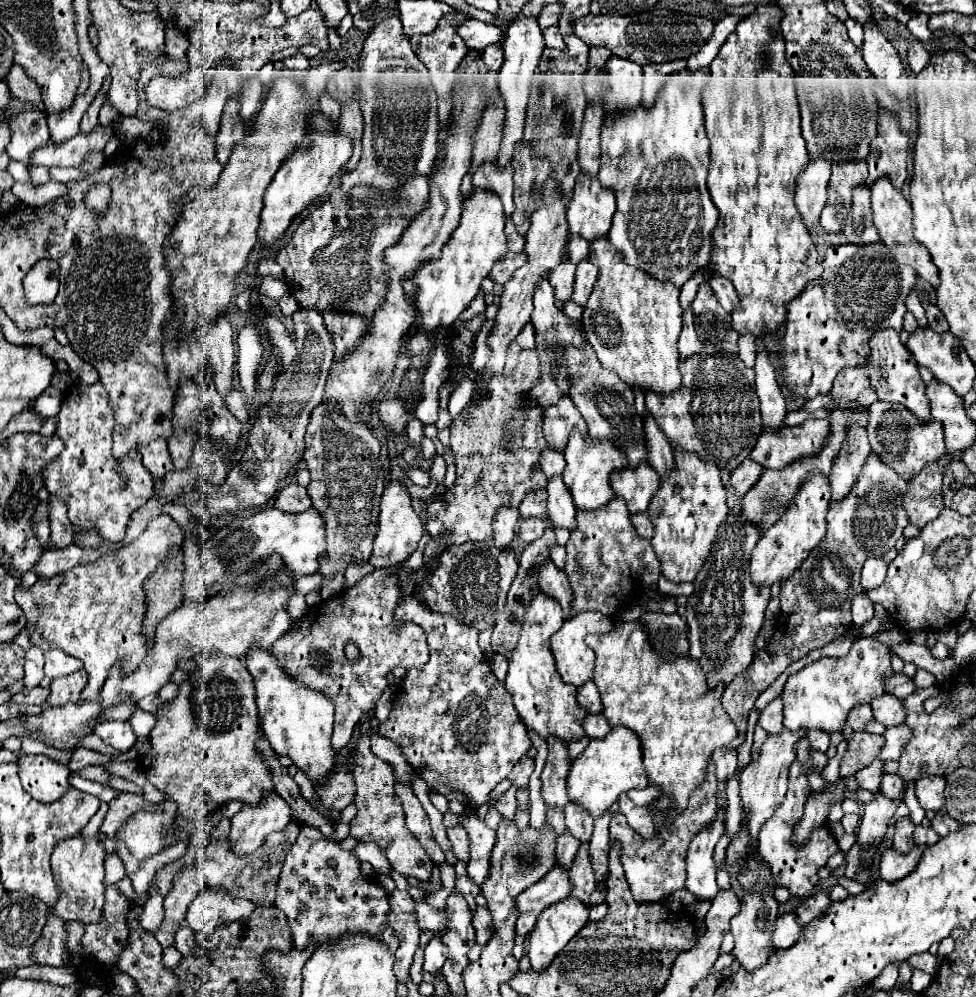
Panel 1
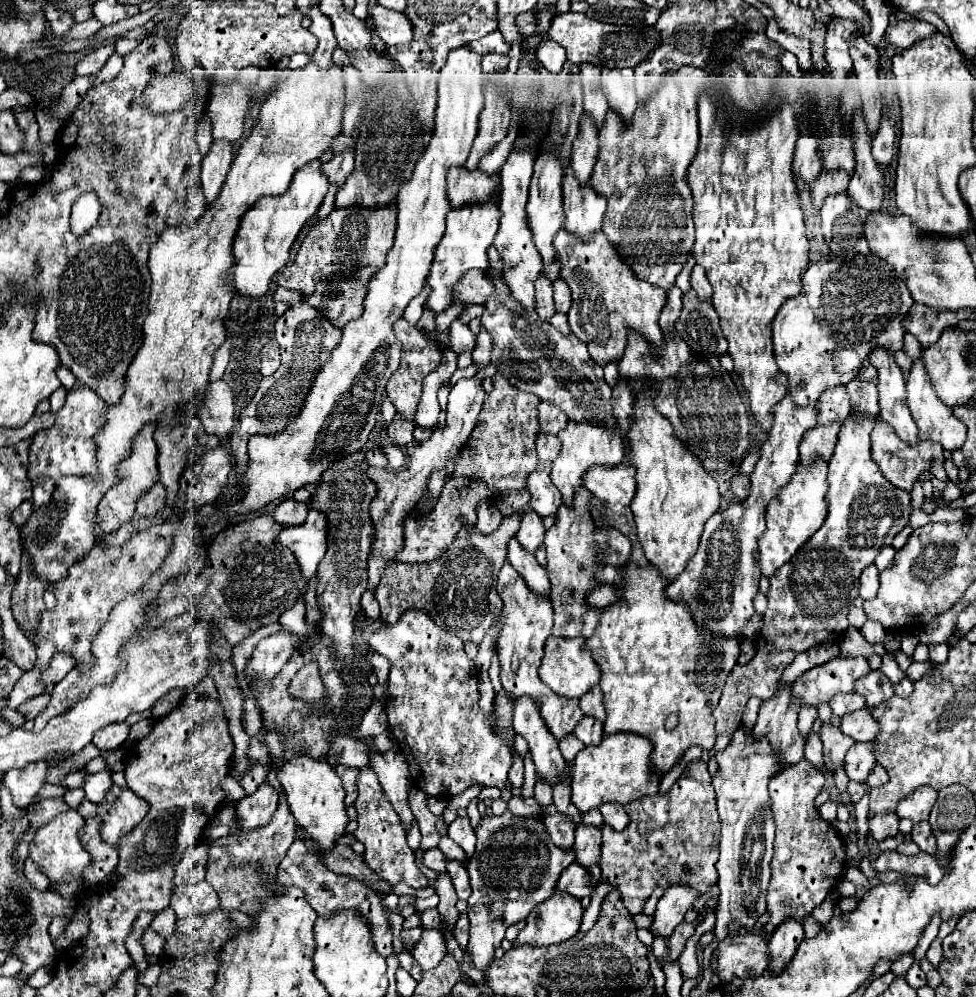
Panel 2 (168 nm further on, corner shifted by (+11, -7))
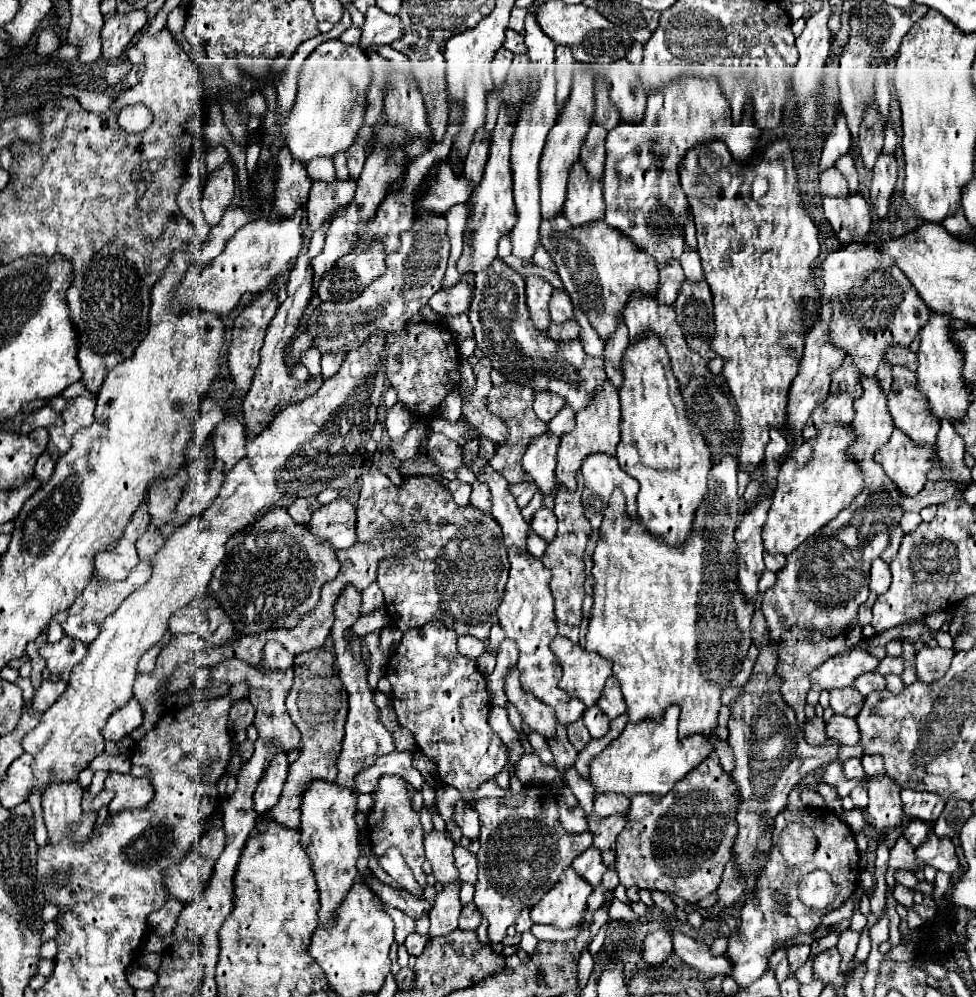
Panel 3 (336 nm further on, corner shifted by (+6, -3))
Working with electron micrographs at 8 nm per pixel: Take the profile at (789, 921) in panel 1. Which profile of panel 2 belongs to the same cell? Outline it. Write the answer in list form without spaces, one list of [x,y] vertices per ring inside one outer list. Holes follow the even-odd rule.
[[[763,933],[729,935],[717,947],[717,973],[721,981],[729,977],[759,977],[769,965],[769,937]]]

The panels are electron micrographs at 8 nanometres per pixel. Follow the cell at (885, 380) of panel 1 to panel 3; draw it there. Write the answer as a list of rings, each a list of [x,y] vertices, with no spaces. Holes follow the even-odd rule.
[[[894,365],[892,375],[894,383],[888,393],[888,409],[894,425],[904,431],[916,445],[934,445],[940,431],[940,421],[932,415],[926,397],[916,389],[916,373]]]

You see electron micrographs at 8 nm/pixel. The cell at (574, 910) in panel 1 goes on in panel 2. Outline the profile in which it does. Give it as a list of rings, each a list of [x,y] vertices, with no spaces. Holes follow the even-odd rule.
[[[549,897],[529,913],[515,945],[547,947],[563,943],[579,931],[581,915],[583,907],[577,897]]]

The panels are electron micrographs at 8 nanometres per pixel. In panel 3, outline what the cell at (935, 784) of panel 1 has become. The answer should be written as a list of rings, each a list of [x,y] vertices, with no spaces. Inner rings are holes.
[[[902,789],[900,793],[902,797],[902,809],[908,817],[914,819],[922,819],[926,823],[936,823],[936,819],[940,817],[942,809],[944,809],[944,801],[942,797],[934,795],[934,793],[914,793],[912,789]],[[922,813],[930,813],[930,817],[920,817]]]

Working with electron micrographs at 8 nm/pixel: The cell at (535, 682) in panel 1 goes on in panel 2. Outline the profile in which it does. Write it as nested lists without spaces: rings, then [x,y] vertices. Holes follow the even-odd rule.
[[[505,563],[501,567],[501,573],[497,577],[497,589],[503,599],[503,627],[497,641],[497,653],[501,661],[501,683],[503,691],[515,703],[519,697],[531,697],[541,711],[541,717],[547,725],[547,729],[557,737],[563,739],[565,735],[573,733],[575,725],[583,719],[583,713],[577,705],[577,699],[565,699],[557,693],[553,693],[541,679],[539,679],[539,665],[543,657],[543,645],[547,637],[551,635],[553,627],[553,607],[549,605],[549,599],[537,597],[523,581],[523,577]]]

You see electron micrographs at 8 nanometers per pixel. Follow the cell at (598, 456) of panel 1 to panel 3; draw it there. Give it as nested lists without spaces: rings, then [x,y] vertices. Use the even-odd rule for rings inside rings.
[[[604,381],[602,389],[594,395],[588,407],[580,409],[576,413],[576,427],[570,433],[564,433],[558,445],[558,457],[556,457],[556,477],[566,489],[576,489],[576,471],[580,469],[582,461],[592,453],[606,453],[614,455],[614,449],[620,441],[620,399],[618,389]]]

